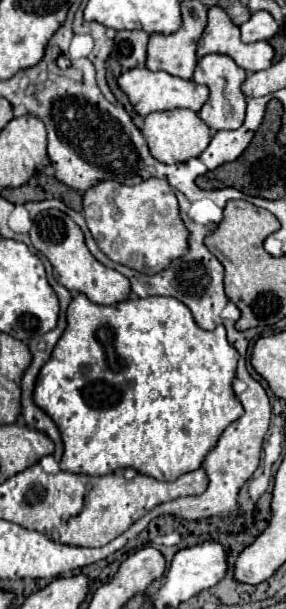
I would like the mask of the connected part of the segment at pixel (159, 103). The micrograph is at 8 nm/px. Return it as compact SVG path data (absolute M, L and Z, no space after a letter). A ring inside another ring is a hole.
M131 68L123 70L117 78L119 88L129 96L129 102L133 104L135 112L141 116L147 116L151 112L161 110L173 110L173 108L189 108L199 112L205 100L209 98L209 88L201 84L193 84L191 80L183 80L179 76L171 76L167 72L151 72L147 68Z

